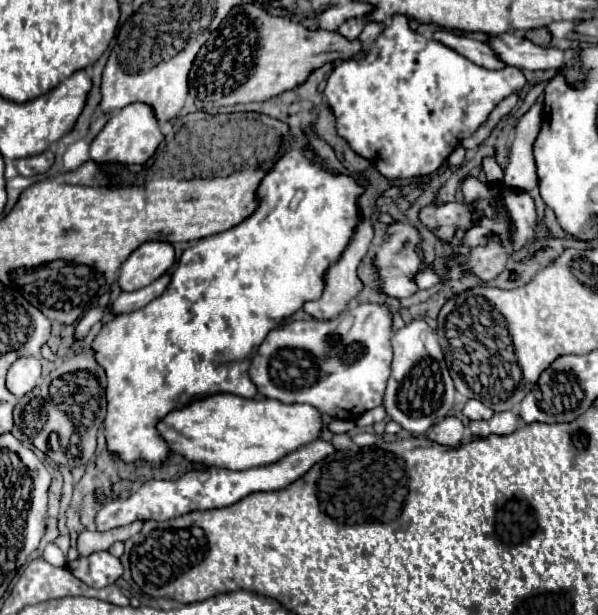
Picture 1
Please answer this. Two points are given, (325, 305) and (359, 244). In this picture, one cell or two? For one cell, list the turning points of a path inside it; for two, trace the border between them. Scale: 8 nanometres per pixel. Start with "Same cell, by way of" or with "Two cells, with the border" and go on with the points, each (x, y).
Same cell, by way of (342, 276)

